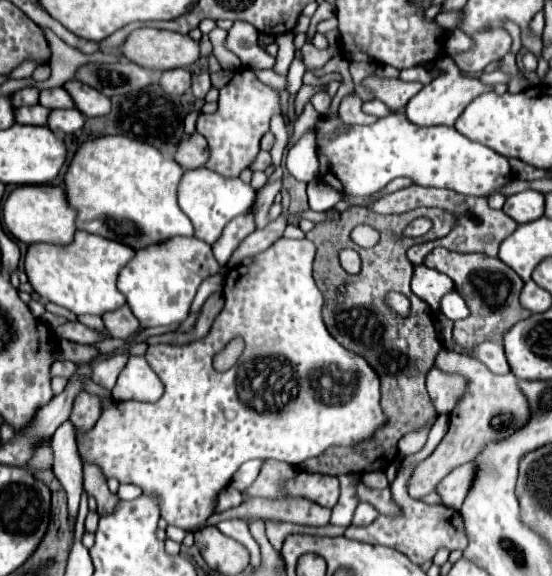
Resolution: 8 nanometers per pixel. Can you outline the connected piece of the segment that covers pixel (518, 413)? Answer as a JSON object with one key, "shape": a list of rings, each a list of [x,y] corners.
{"shape":[[[446,348],[440,350],[436,358],[436,366],[438,368],[458,368],[458,372],[466,376],[468,382],[472,382],[472,398],[462,398],[456,404],[456,408],[450,412],[450,428],[446,436],[442,438],[438,448],[428,456],[428,460],[424,460],[416,468],[410,480],[410,486],[408,486],[410,496],[416,500],[424,498],[430,492],[436,492],[436,486],[450,474],[450,470],[458,468],[458,464],[462,462],[474,460],[488,442],[500,442],[512,436],[512,432],[518,432],[530,420],[528,398],[524,396],[524,392],[520,392],[518,378],[514,374],[496,376],[488,372],[488,368],[480,364],[480,360],[460,358],[460,354],[448,352]]]}

